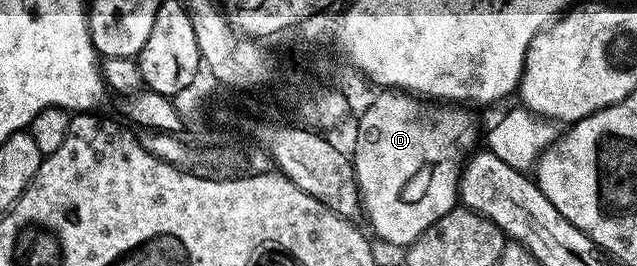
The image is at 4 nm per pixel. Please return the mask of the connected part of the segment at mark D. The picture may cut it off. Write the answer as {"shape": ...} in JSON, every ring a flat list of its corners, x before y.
{"shape":[[393,90,380,92,369,104,356,126,356,143,350,149,352,167,360,193,363,217,372,225,371,233,389,242,392,246,407,248,434,220,446,216,458,205,460,171,469,154,477,149,482,130,476,127,476,118,471,109,460,104,437,104,415,94]]}

